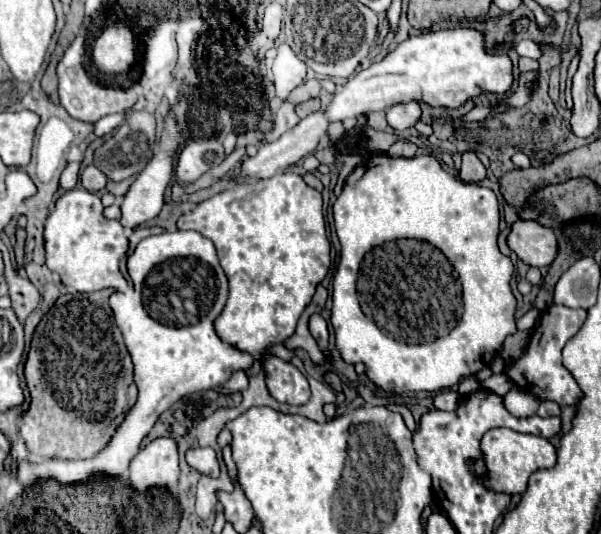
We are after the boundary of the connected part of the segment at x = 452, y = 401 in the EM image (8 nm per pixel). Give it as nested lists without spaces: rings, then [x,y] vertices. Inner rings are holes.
[[[442,391],[436,395],[436,407],[442,407],[444,411],[456,409],[460,403],[460,395],[456,391]]]

